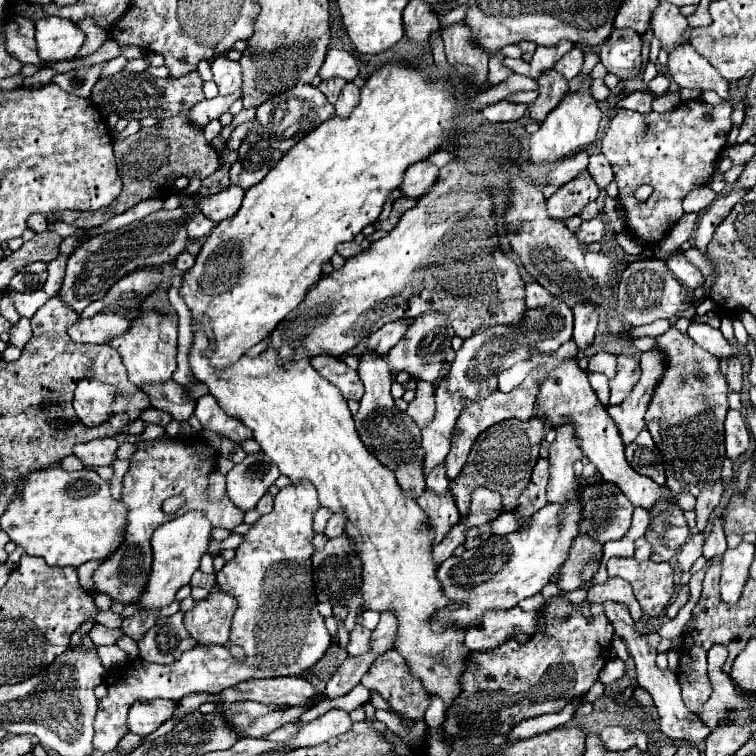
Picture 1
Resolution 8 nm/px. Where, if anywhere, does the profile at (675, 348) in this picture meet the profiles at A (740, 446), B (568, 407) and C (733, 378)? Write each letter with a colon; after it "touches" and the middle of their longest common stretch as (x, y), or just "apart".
A: touches (724, 433)
B: touches (670, 489)
C: touches (727, 381)

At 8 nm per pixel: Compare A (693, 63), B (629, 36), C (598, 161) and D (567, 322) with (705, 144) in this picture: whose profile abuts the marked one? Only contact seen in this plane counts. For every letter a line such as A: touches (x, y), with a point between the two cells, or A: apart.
A: touches (732, 111)
B: apart
C: touches (609, 163)
D: apart

